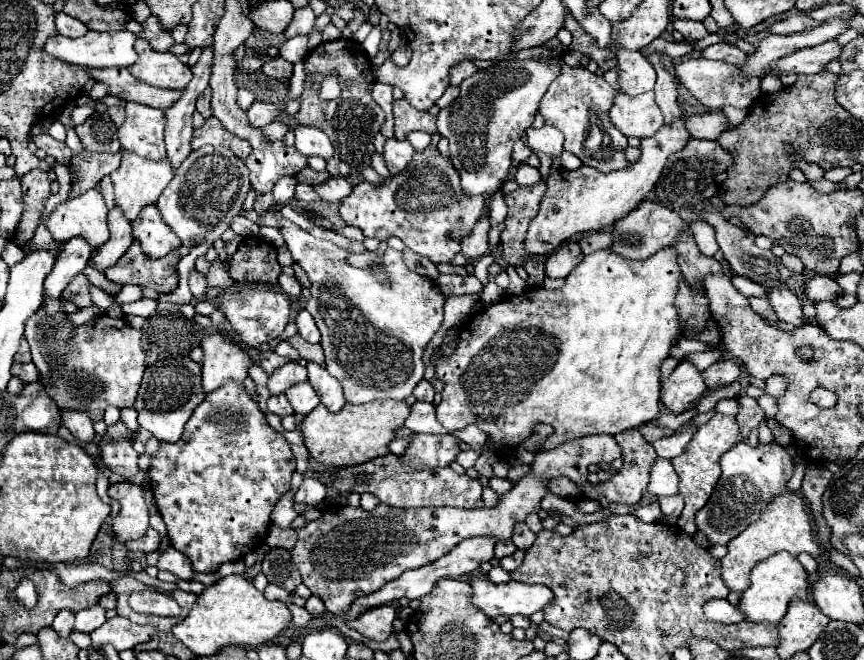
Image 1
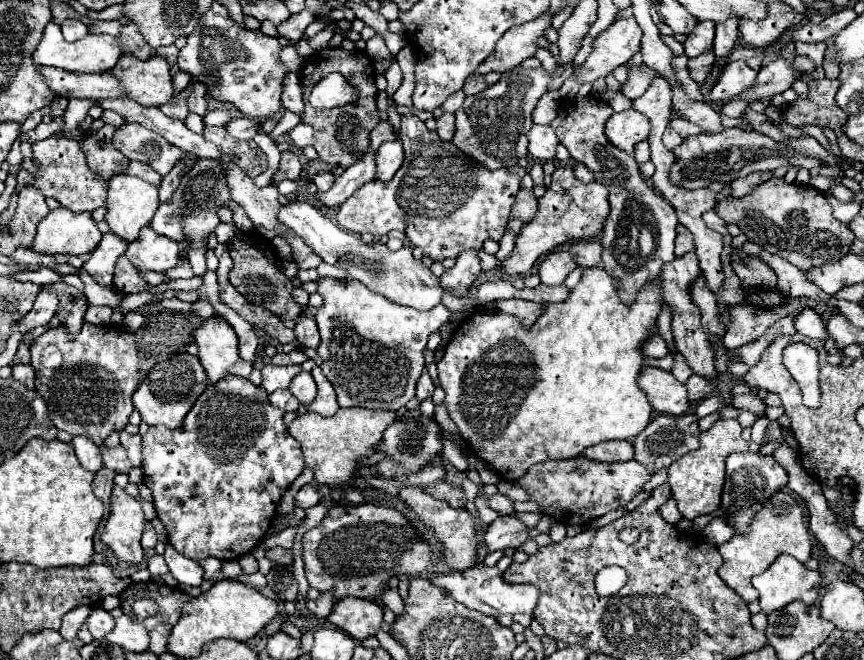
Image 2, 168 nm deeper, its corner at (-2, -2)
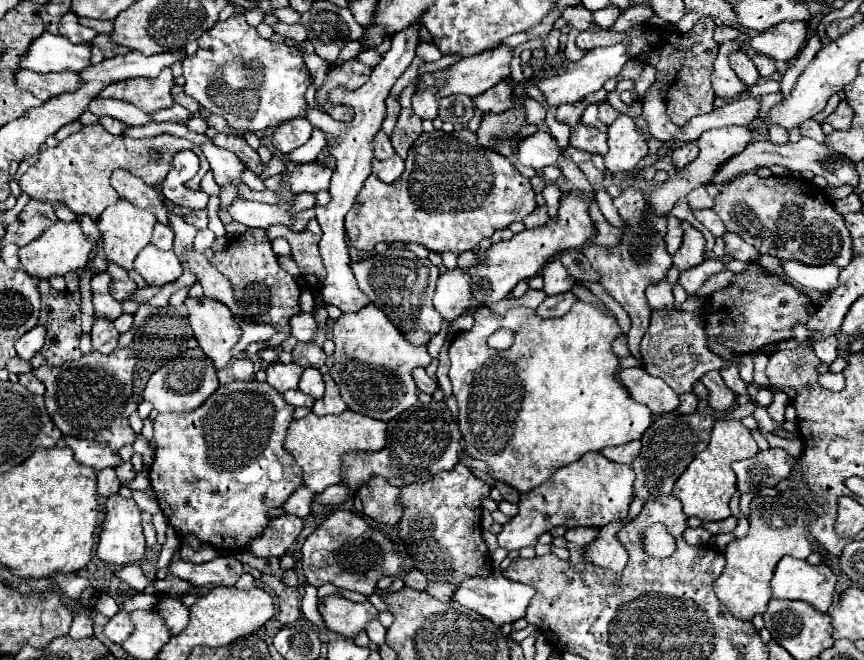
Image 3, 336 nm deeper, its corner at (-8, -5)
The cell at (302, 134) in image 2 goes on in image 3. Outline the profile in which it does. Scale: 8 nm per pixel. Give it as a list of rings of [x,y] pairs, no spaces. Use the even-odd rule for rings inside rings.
[[[306,118],[288,120],[280,124],[272,134],[272,150],[276,154],[290,154],[292,150],[300,148],[312,136],[312,124]]]

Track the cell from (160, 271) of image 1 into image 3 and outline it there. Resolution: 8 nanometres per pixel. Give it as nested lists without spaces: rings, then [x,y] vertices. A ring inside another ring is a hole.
[[[108,264],[106,272],[108,272],[110,278],[112,278],[112,282],[110,282],[110,294],[112,294],[118,302],[126,300],[126,298],[136,290],[136,284],[130,280],[128,272],[124,272],[120,266]]]

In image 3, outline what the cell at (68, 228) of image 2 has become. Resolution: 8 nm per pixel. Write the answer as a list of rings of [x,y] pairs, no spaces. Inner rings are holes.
[[[58,220],[34,242],[18,248],[18,258],[20,258],[22,270],[26,270],[28,276],[38,278],[38,280],[48,280],[52,276],[66,276],[68,272],[82,270],[88,262],[90,252],[92,252],[92,242],[86,240],[86,236],[82,234],[80,222],[66,224],[66,222]]]

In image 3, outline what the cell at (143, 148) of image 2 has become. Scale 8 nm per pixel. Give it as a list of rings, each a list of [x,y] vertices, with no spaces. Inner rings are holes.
[[[88,124],[80,132],[62,140],[56,148],[46,148],[40,152],[34,166],[30,166],[24,176],[20,176],[20,188],[34,200],[60,204],[64,202],[76,214],[88,214],[90,218],[98,218],[108,206],[118,202],[118,194],[110,186],[110,174],[118,168],[126,168],[134,176],[140,176],[148,186],[160,188],[172,156],[180,150],[192,150],[200,158],[200,169],[196,176],[187,182],[186,186],[192,190],[200,189],[200,182],[206,172],[210,170],[208,160],[202,156],[202,150],[186,138],[178,138],[172,134],[160,134],[154,138],[134,140],[128,136],[112,136],[100,124]]]

